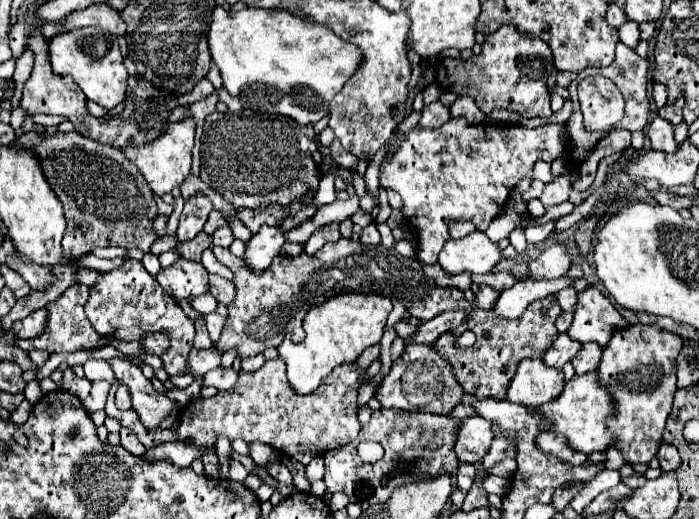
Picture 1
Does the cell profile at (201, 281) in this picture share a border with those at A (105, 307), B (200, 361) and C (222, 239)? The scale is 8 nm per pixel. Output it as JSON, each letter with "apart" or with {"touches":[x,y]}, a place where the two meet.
{"A":{"touches":[162,288]},"B":"apart","C":"apart"}

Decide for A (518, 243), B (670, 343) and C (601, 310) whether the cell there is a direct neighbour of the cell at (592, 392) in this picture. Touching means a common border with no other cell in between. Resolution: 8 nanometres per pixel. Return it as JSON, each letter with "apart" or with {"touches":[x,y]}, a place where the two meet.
{"A":"apart","B":{"touches":[615,406]},"C":"apart"}

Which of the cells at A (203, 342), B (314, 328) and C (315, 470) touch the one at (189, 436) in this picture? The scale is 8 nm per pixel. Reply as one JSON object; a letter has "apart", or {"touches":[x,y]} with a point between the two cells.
{"A":"apart","B":{"touches":[319,383]},"C":{"touches":[315,456]}}

